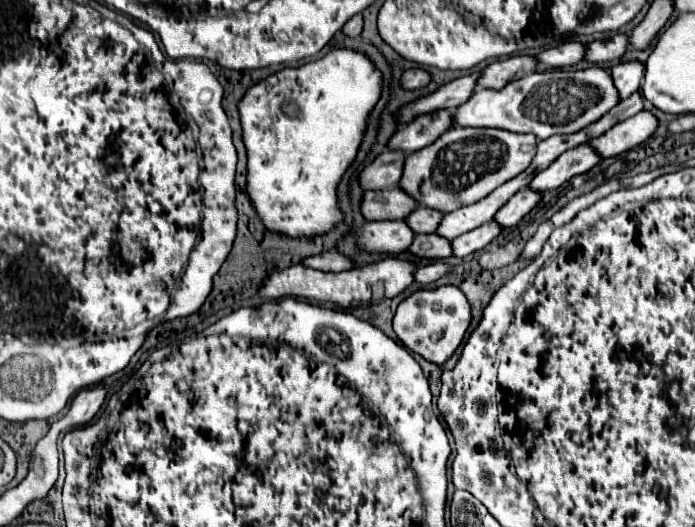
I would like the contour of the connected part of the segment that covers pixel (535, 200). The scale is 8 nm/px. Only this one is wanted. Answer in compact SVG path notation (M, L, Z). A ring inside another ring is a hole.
M518 191L494 217L494 221L498 221L502 227L514 227L524 215L528 215L540 201L542 201L540 191Z

